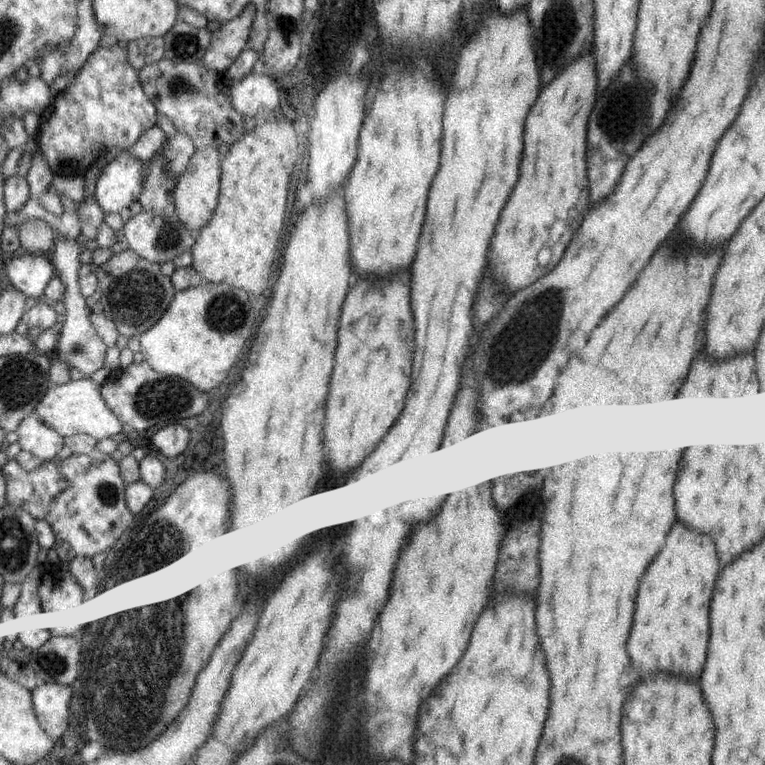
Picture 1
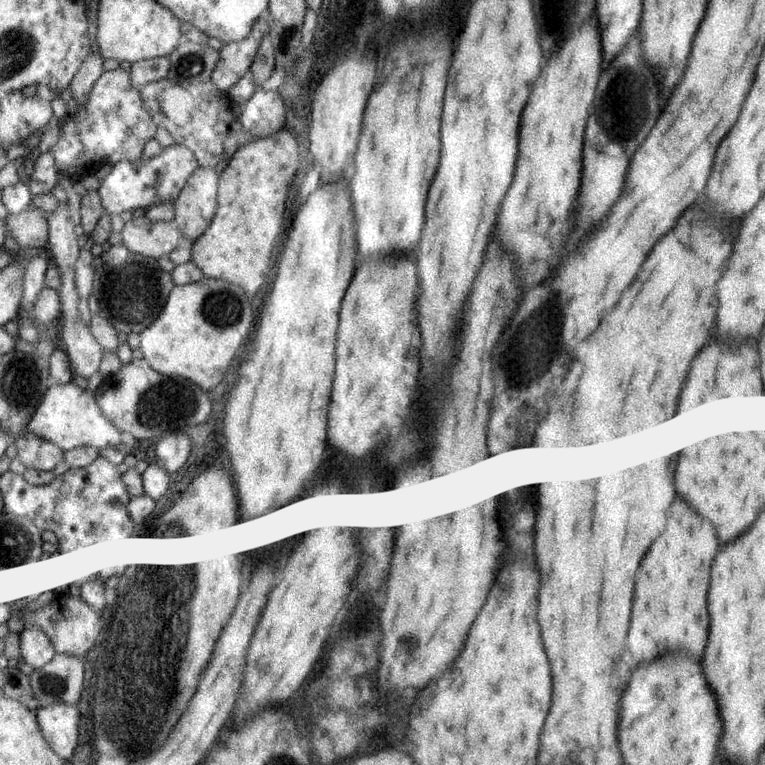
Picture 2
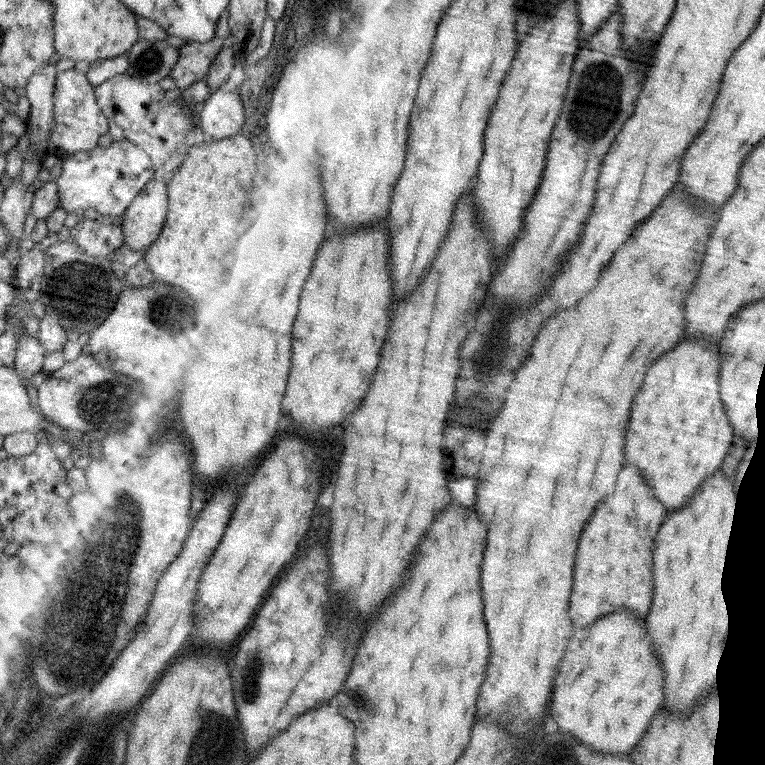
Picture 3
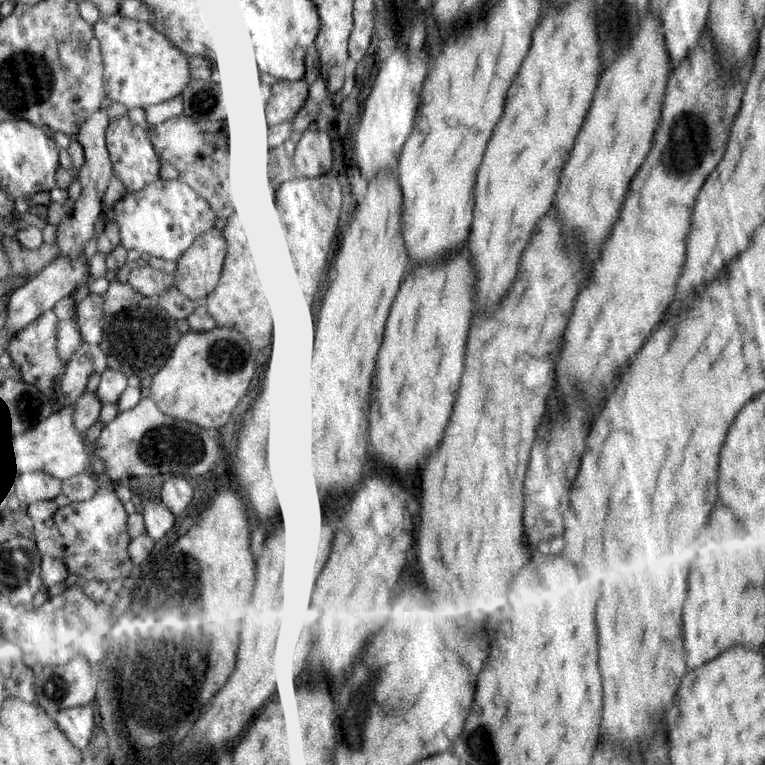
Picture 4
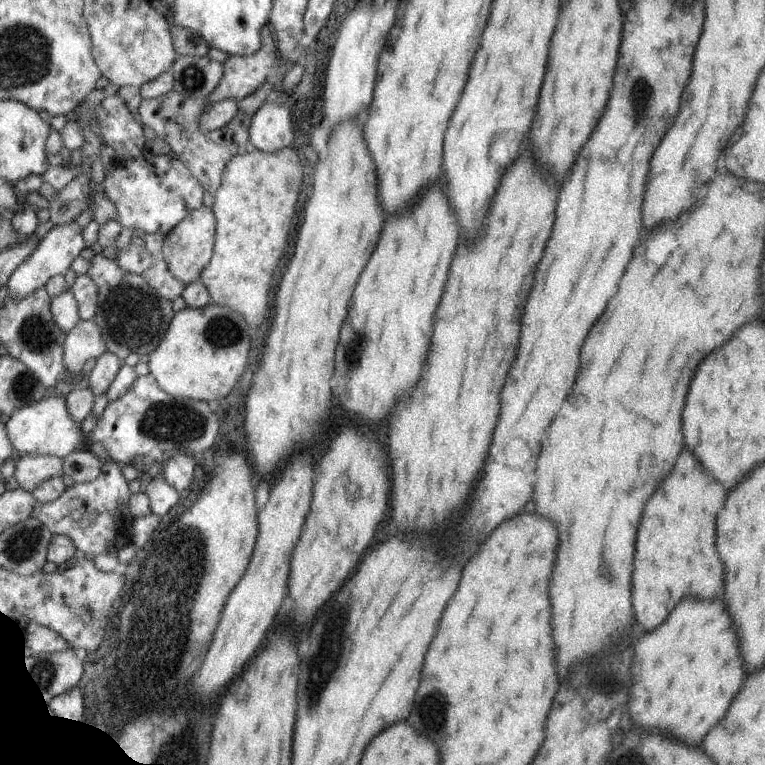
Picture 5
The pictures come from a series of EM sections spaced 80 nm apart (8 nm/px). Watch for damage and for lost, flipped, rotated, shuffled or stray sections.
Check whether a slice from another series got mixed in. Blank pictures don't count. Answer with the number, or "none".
none

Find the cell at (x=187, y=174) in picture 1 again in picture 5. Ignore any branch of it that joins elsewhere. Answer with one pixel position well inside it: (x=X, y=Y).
(x=188, y=248)

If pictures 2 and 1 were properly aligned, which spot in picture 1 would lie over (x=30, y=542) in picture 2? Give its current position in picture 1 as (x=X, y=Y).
(x=27, y=536)

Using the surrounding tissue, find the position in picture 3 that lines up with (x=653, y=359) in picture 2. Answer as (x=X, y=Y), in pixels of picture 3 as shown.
(x=610, y=368)

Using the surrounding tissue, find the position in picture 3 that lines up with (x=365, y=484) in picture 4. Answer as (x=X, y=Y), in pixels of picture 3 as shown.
(x=280, y=431)

